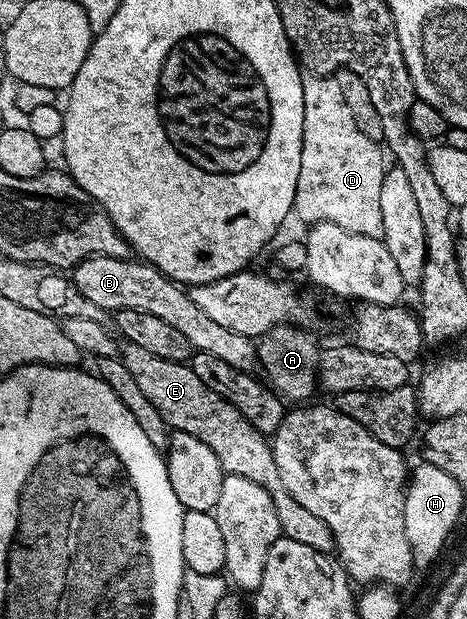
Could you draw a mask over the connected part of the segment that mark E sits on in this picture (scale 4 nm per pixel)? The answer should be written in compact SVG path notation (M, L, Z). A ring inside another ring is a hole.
M126 344L125 350L119 353L119 360L125 364L127 371L135 375L135 383L147 400L155 406L155 411L163 415L165 424L170 430L187 431L187 435L195 435L202 443L207 443L211 451L219 459L221 469L226 475L243 475L243 479L251 479L259 483L271 495L275 503L275 515L279 515L281 532L286 537L295 539L295 543L304 543L307 547L315 547L315 551L332 554L335 546L331 527L323 523L313 512L307 511L303 503L299 503L283 487L283 479L279 479L279 467L275 467L275 455L272 444L266 434L255 431L223 395L215 395L199 375L195 375L192 364L171 359L159 359L159 355L151 355L151 351L143 351L143 347Z

